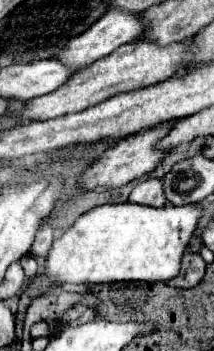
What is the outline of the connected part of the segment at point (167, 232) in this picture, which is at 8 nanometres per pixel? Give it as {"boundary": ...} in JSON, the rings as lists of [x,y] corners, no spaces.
{"boundary":[[[104,204],[82,214],[74,226],[58,236],[44,256],[42,272],[54,286],[166,282],[180,270],[182,252],[198,224],[196,204],[150,208],[140,204]]]}

